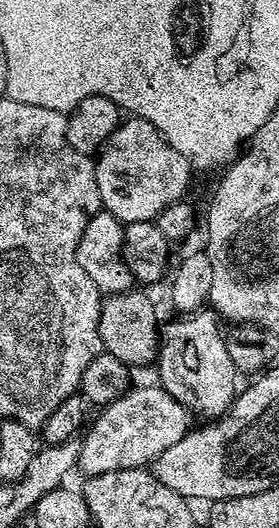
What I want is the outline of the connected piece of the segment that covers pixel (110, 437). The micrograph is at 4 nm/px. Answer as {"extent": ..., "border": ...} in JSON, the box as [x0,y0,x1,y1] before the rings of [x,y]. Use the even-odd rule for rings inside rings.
{"extent":[77,385,191,477],"border":[[[157,385],[134,387],[104,407],[80,441],[77,466],[91,477],[118,469],[152,465],[170,445],[177,444],[191,429],[191,412]]]}

